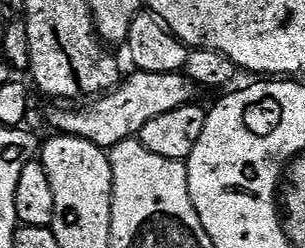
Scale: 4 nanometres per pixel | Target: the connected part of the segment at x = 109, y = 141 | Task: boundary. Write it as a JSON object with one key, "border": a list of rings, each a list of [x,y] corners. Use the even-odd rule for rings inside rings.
{"border":[[[150,72],[132,73],[133,77],[122,79],[112,92],[96,97],[84,106],[57,106],[49,116],[49,124],[58,133],[66,136],[78,136],[95,146],[112,150],[124,140],[140,137],[143,126],[159,114],[168,114],[170,110],[179,110],[179,106],[194,103],[199,89],[188,76],[181,72],[151,74]],[[85,107],[86,108],[81,108]]]}

